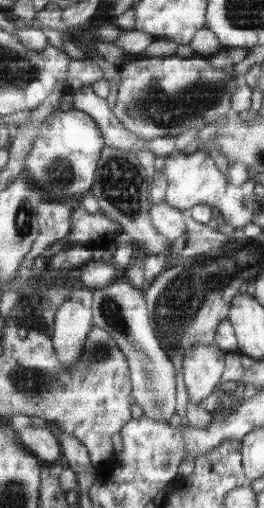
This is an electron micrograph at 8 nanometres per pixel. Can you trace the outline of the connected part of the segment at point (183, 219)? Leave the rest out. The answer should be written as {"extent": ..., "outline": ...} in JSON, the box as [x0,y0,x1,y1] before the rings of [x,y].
{"extent":[153,201,189,245],"outline":[[[167,201],[162,204],[153,204],[154,225],[172,242],[172,245],[180,237],[189,234],[188,214],[189,212]]]}

